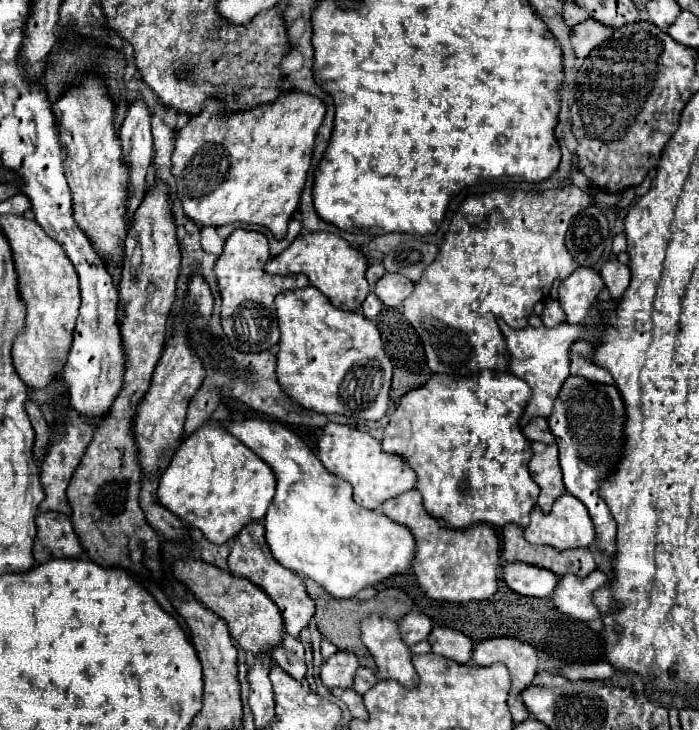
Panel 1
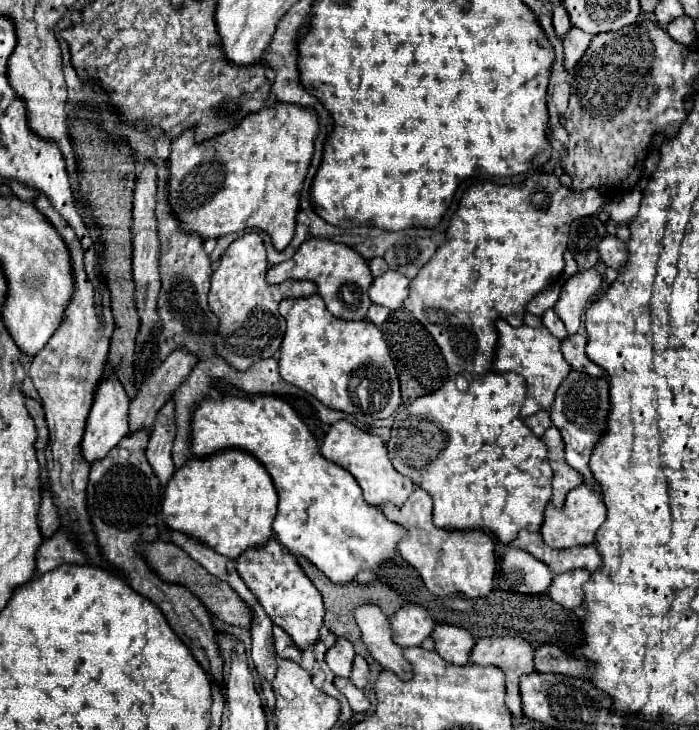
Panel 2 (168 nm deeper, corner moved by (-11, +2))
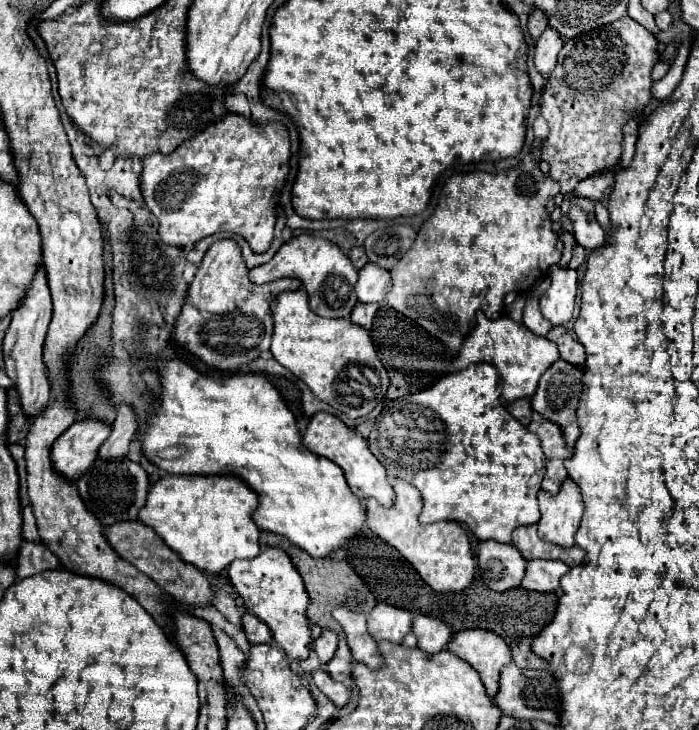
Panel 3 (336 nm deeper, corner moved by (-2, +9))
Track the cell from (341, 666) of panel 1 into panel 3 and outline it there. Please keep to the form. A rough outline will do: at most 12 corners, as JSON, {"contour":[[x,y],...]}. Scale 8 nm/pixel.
{"contour":[[323,629],[313,649],[323,665],[337,651],[337,635]]}

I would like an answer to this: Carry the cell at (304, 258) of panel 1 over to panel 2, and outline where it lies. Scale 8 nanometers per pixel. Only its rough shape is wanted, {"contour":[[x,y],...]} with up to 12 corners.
{"contour":[[312,238],[268,284],[310,280],[328,312],[364,320],[372,274],[350,246]]}

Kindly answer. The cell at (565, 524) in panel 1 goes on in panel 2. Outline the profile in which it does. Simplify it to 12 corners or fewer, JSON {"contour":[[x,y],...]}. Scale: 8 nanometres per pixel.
{"contour":[[582,484],[564,508],[546,506],[552,548],[588,546],[606,520],[600,494]]}

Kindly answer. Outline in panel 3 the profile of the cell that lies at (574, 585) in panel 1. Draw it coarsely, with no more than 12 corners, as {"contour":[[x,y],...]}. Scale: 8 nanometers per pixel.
{"contour":[[529,561],[521,587],[539,593],[559,589],[569,567]]}

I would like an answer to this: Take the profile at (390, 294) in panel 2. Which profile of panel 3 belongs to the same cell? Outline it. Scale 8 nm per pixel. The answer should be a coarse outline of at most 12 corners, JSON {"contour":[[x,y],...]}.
{"contour":[[375,263],[359,271],[361,303],[379,303],[391,287],[389,271]]}

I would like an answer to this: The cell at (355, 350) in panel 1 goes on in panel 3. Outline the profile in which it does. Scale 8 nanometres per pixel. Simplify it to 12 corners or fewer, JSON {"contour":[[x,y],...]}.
{"contour":[[303,289],[271,303],[275,361],[351,419],[389,375],[365,327]]}

